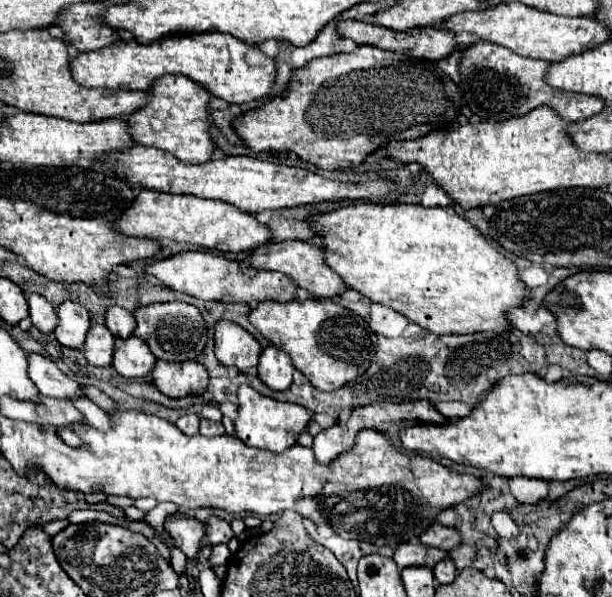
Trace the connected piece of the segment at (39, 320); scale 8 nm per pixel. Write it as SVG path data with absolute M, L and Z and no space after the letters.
M39 294L29 296L29 316L33 320L33 326L37 326L41 332L53 332L57 326L55 308Z

